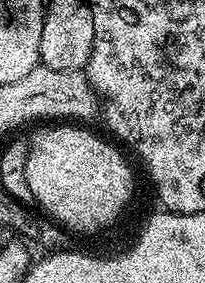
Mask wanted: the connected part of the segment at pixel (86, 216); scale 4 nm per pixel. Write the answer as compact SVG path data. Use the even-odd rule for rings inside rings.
M62 122L43 128L46 129L35 140L29 141L28 162L24 166L34 204L74 232L98 232L116 223L134 192L134 176L129 162L122 157L123 149L113 148L86 126Z

